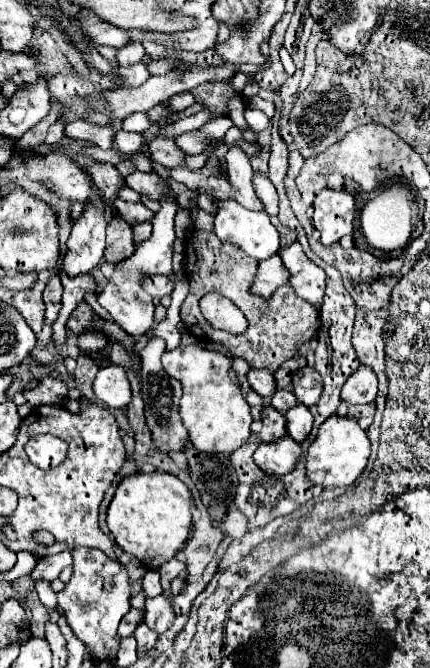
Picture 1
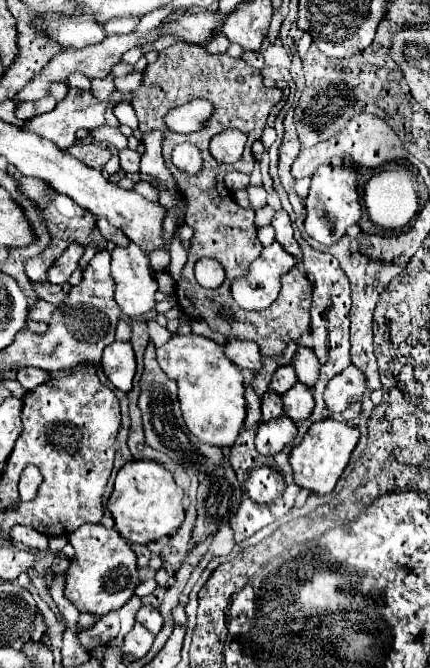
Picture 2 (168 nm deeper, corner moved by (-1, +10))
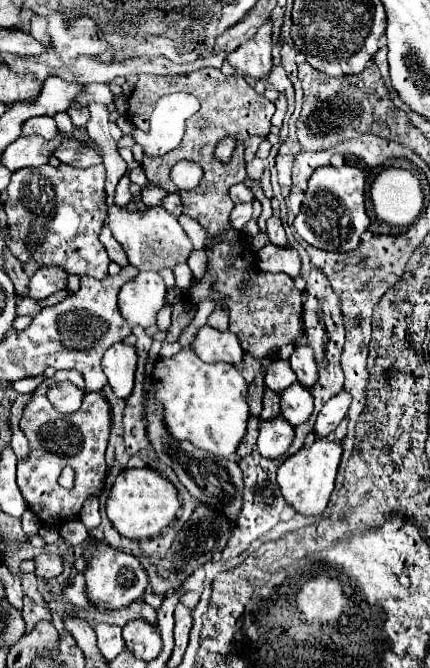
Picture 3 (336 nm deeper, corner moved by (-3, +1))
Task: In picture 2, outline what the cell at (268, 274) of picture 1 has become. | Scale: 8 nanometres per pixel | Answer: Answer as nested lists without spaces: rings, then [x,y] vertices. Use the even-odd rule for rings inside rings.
[[[279,242],[263,248],[261,256],[251,262],[245,278],[237,278],[231,286],[233,300],[245,310],[267,308],[277,300],[281,276],[295,266],[295,258],[283,250]]]

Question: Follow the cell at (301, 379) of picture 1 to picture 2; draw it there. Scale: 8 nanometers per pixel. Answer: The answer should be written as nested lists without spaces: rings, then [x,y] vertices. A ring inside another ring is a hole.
[[[299,346],[295,350],[295,354],[293,354],[293,362],[291,364],[293,364],[295,372],[297,372],[299,382],[303,382],[305,386],[313,388],[317,378],[319,378],[319,360],[313,354],[313,350]]]

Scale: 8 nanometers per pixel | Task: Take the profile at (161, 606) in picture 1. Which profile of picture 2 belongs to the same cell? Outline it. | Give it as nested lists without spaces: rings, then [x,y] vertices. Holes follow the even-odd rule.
[[[141,606],[139,612],[135,614],[135,620],[137,620],[141,626],[145,626],[153,636],[159,634],[161,628],[163,628],[163,618],[161,618],[159,610],[153,608],[153,606]]]

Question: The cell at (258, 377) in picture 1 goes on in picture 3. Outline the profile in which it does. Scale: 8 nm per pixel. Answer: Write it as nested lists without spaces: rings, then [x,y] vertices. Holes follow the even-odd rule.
[[[209,325],[201,327],[197,333],[197,339],[191,347],[197,351],[197,355],[205,363],[229,363],[229,365],[239,365],[243,361],[243,347],[239,339],[231,331],[217,331]]]

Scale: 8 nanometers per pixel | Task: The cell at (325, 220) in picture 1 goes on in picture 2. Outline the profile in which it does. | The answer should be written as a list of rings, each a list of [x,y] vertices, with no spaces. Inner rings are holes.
[[[319,166],[313,176],[311,176],[311,188],[309,188],[309,196],[305,198],[305,232],[329,246],[335,244],[337,240],[341,240],[347,232],[349,226],[357,224],[363,210],[361,210],[361,202],[359,202],[359,194],[357,194],[357,174],[355,168],[347,168],[347,166]]]

